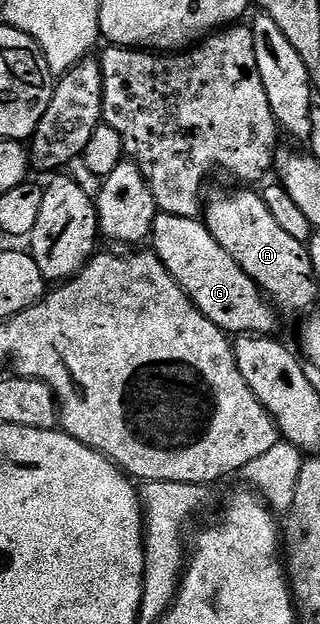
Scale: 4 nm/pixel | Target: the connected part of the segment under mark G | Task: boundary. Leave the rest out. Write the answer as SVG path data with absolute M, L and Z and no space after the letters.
M160 212L152 224L151 247L166 270L182 286L182 290L194 302L194 306L210 322L214 322L226 334L271 333L274 309L262 295L257 284L218 246L203 219L191 216L182 218Z

